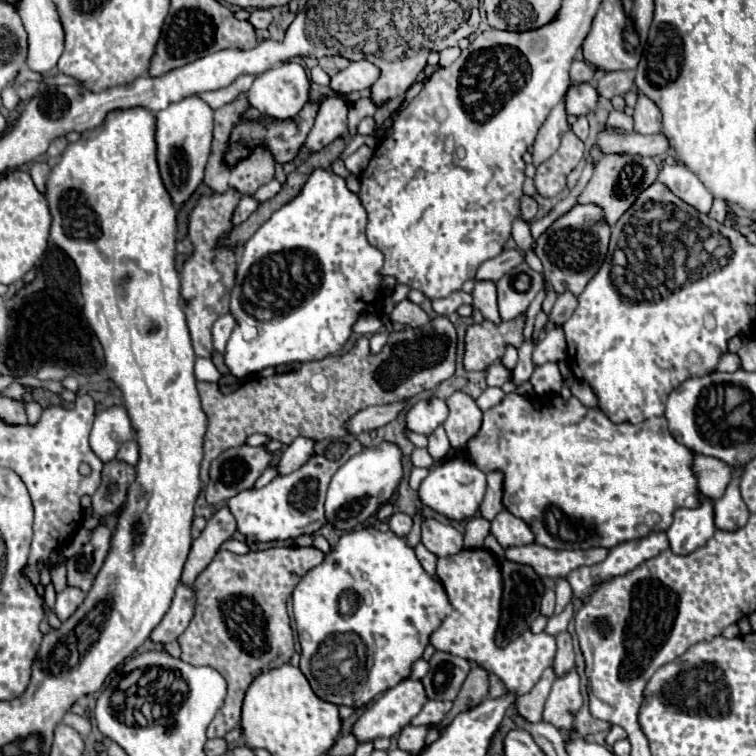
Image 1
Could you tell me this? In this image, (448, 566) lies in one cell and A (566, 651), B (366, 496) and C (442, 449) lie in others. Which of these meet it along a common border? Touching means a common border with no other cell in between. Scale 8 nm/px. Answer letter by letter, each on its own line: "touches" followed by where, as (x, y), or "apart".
A: touches (556, 649)
B: apart
C: apart

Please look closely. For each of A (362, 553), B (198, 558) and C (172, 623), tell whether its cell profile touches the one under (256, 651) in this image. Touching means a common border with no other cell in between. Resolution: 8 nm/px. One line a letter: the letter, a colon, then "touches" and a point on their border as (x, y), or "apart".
A: touches (303, 576)
B: touches (205, 567)
C: touches (193, 612)

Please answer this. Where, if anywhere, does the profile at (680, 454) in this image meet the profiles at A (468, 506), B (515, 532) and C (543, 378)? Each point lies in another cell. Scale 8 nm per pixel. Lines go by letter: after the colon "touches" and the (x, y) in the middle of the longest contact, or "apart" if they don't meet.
A: touches (474, 463)
B: touches (524, 520)
C: touches (547, 396)

